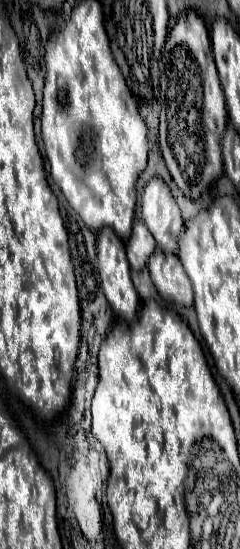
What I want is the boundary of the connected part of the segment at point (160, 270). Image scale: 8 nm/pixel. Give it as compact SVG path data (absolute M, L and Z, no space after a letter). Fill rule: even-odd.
M156 250L148 258L148 270L158 294L164 300L180 306L192 306L192 284L178 256Z

